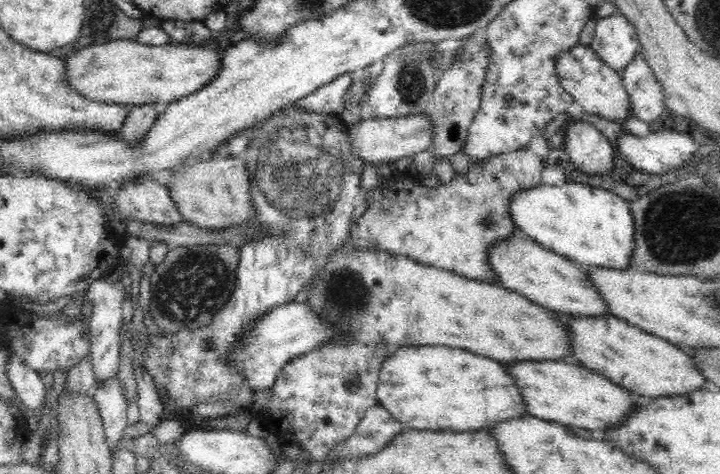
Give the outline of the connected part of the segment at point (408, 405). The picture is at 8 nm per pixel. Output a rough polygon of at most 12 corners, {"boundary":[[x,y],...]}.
{"boundary":[[396,348],[378,404],[405,429],[479,431],[528,416],[499,361]]}

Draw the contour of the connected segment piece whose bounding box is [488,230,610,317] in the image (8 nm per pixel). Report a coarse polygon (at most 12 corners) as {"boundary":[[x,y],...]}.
{"boundary":[[520,230],[494,242],[495,284],[543,308],[610,314],[576,267]]}

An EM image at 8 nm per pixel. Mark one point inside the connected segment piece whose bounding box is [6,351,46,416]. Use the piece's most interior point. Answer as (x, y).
(29, 387)

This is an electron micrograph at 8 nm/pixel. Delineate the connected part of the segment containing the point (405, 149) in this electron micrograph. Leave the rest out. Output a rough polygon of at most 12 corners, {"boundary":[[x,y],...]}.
{"boundary":[[429,113],[347,127],[363,166],[414,157],[433,141]]}

